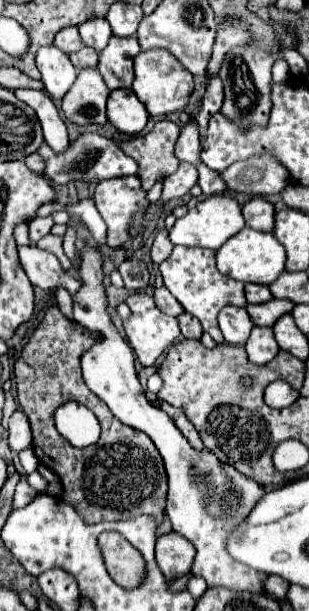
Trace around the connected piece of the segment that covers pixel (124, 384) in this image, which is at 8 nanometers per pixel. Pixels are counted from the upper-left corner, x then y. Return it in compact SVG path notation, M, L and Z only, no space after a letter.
M83 248L81 252L81 290L73 298L75 304L75 322L83 324L89 330L95 330L103 336L95 348L87 350L81 358L83 368L83 380L89 386L91 392L95 392L115 416L141 432L145 432L157 446L163 462L165 472L169 480L169 492L167 492L167 516L173 524L173 530L181 536L185 536L197 550L195 562L191 572L195 576L201 576L207 580L209 586L223 586L237 592L251 592L251 594L263 594L263 582L267 578L265 572L253 570L237 560L233 560L227 552L227 540L231 532L243 524L243 518L249 516L251 508L259 502L259 498L265 494L265 488L261 484L255 484L253 480L247 480L241 472L235 472L229 464L223 464L213 452L209 450L193 450L187 438L175 428L173 420L161 410L149 404L145 390L141 388L135 372L135 358L131 346L119 336L115 330L109 310L107 310L107 298L103 288L103 270L101 270L101 254L95 248Z

